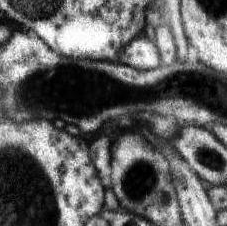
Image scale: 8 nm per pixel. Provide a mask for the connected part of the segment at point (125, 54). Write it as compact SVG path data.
M141 36L120 50L117 62L134 67L137 70L153 70L161 64L161 57L155 43L147 36Z

